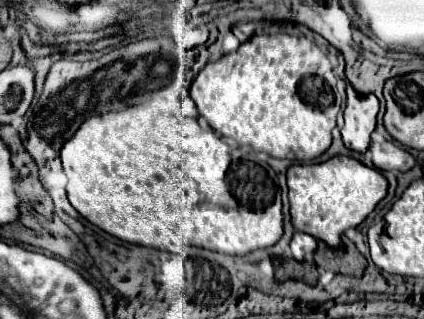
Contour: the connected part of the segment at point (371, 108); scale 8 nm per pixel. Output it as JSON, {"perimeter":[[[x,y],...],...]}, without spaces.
{"perimeter":[[[352,86],[346,88],[348,104],[344,110],[342,140],[344,146],[356,152],[366,152],[370,146],[370,134],[376,128],[378,98],[374,94],[360,94]]]}

